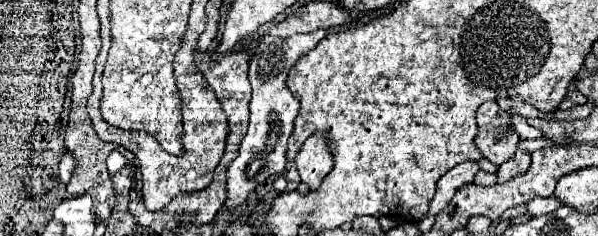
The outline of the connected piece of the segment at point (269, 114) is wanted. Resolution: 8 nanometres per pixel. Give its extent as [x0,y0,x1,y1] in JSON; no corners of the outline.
[226,30,328,210]

